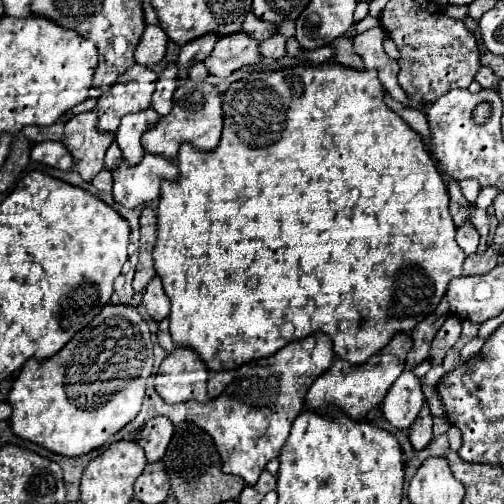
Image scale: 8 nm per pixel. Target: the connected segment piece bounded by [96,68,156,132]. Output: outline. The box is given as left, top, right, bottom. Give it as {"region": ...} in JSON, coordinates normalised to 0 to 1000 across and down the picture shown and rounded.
{"region":[[[286,135],[286,163],[226,167],[202,194],[194,194],[194,254],[202,262],[230,262],[242,230],[298,214],[306,163],[310,155],[302,151],[302,143]]]}

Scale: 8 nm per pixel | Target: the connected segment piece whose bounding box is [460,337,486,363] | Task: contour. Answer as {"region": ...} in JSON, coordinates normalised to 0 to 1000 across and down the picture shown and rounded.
{"region":[[[944,669],[933,679],[929,679],[913,696],[915,718],[927,718],[929,714],[942,708],[952,698],[962,677],[962,673],[952,673]]]}

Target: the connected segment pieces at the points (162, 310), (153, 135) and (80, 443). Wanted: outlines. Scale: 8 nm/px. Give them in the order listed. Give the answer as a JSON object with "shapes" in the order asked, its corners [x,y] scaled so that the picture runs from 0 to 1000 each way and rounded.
{"shapes":[[[[313,548],[302,552],[302,560],[290,567],[286,575],[286,607],[290,607],[290,619],[298,623],[302,635],[317,639],[333,627],[337,619],[337,595],[321,571],[321,556],[313,556]]],[[[369,159],[345,183],[341,222],[333,230],[317,234],[317,242],[282,270],[282,294],[294,306],[313,306],[313,310],[325,310],[333,317],[345,317],[353,310],[357,286],[373,282],[389,298],[421,302],[425,294],[433,294],[437,270],[440,270],[440,198],[437,198],[437,183],[413,163]]],[[[210,603],[202,619],[163,651],[115,702],[75,718],[56,714],[40,734],[16,778],[16,802],[24,806],[20,845],[32,865],[71,877],[75,885],[123,901],[123,905],[163,905],[210,881],[238,849],[270,829],[286,794],[290,750],[302,738],[302,675],[294,643],[278,631],[274,615],[262,607],[222,607]]]]}

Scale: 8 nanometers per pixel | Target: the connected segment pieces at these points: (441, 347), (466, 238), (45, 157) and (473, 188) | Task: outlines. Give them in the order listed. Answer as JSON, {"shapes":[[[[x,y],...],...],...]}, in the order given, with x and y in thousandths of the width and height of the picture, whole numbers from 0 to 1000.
{"shapes":[[[[889,627],[889,635],[881,639],[881,647],[873,651],[869,667],[857,679],[857,690],[853,690],[853,702],[849,702],[857,722],[877,722],[885,698],[909,679],[913,655],[917,655],[913,643],[917,643],[917,635],[909,627]]],[[[921,444],[921,448],[913,448],[909,460],[905,460],[905,480],[909,480],[909,488],[921,496],[921,504],[933,508],[933,504],[940,504],[944,492],[948,492],[952,464],[948,464],[948,456],[944,456],[937,444]]],[[[79,282],[63,298],[63,317],[103,329],[111,337],[143,337],[143,310],[123,282]]],[[[925,355],[913,359],[913,373],[917,377],[917,385],[923,395],[933,403],[940,405],[950,379],[954,377],[954,369],[942,355]]]]}

